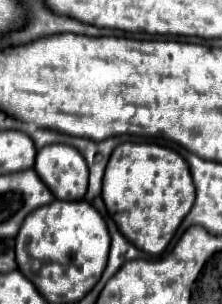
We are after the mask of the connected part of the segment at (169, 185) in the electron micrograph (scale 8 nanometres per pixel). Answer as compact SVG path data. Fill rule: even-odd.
M122 143L108 161L102 199L120 233L140 251L160 255L194 203L194 183L188 163L172 149L154 143Z

